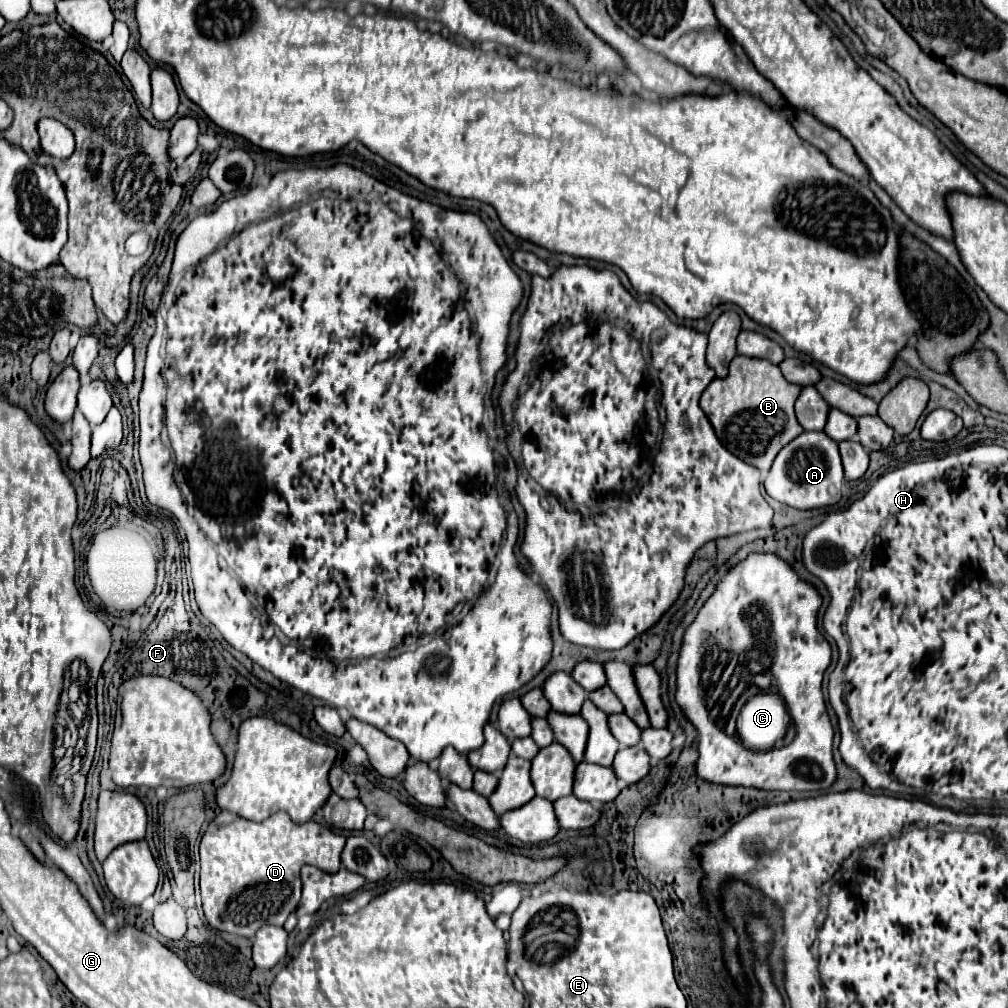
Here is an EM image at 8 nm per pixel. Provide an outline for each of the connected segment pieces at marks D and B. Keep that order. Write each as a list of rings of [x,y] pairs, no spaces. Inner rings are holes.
[[[220,811],[200,841],[200,891],[204,915],[210,927],[252,939],[254,933],[266,923],[284,925],[286,917],[300,901],[300,867],[314,865],[326,873],[336,873],[340,869],[340,853],[344,843],[346,839],[332,833],[328,827],[316,821],[298,825],[284,811],[278,811],[260,823]]]
[[[736,355],[730,363],[728,377],[714,379],[704,389],[700,407],[708,415],[720,443],[742,461],[766,473],[778,451],[804,431],[794,413],[800,389],[800,385],[792,385],[784,379],[778,365],[764,359]]]

